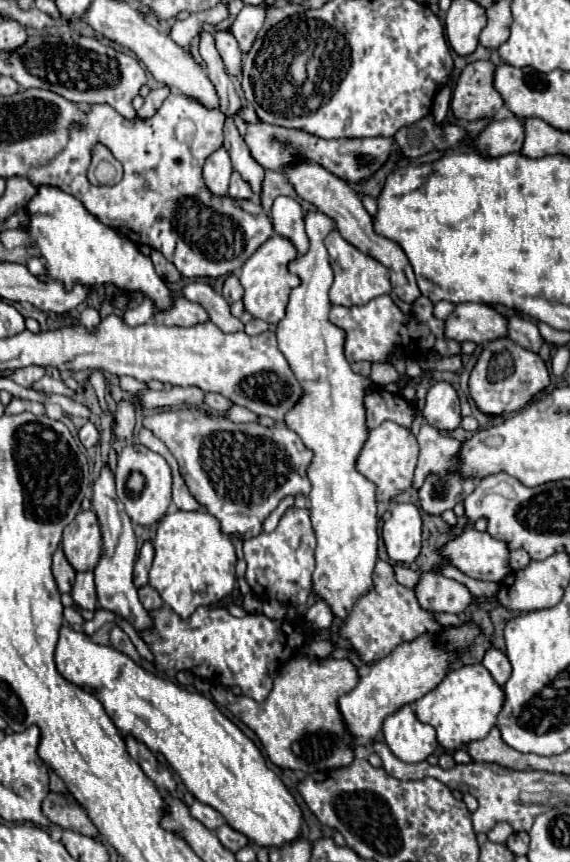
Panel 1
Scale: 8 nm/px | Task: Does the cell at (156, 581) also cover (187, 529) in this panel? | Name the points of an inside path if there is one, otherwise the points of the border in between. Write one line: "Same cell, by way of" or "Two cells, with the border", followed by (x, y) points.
Same cell, by way of (160, 583)

